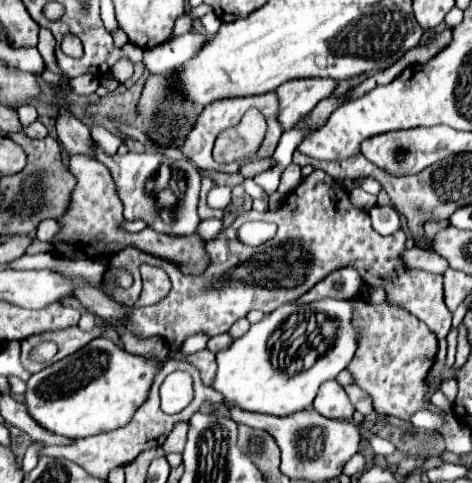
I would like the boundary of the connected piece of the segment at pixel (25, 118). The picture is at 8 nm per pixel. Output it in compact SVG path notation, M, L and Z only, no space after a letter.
M25 104L17 110L20 123L26 127L37 120L38 113L36 108L31 104Z

